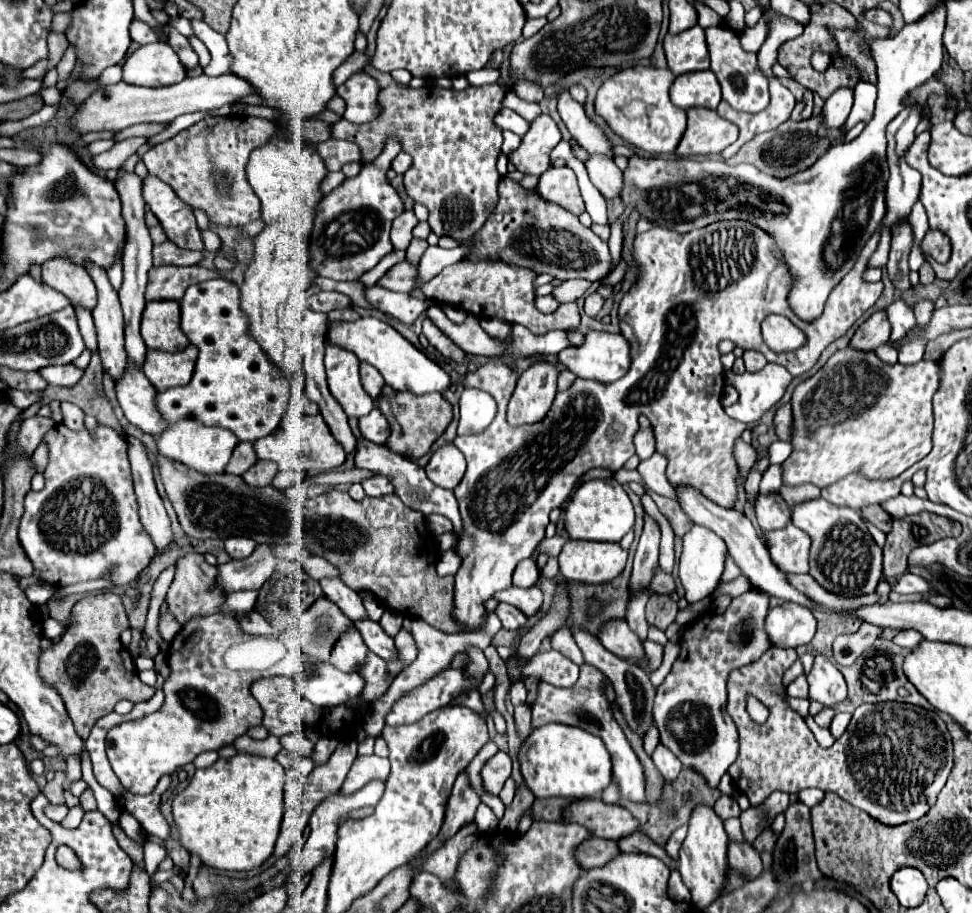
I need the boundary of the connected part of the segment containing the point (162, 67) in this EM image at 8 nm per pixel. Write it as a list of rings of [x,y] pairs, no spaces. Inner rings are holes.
[[[156,41],[138,47],[122,65],[122,81],[142,87],[164,87],[180,83],[186,69],[168,43]]]

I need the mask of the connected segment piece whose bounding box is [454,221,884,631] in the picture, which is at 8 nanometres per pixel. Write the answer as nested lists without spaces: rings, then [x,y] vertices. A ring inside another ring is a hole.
[[[718,221],[718,223],[712,223],[712,225],[704,227],[704,229],[690,231],[690,233],[686,233],[686,235],[674,233],[674,231],[670,231],[670,229],[656,227],[656,229],[650,229],[650,231],[646,231],[646,233],[636,235],[636,239],[634,239],[634,243],[632,243],[632,257],[634,257],[634,263],[636,263],[636,281],[632,283],[630,291],[624,293],[624,297],[620,299],[620,305],[618,305],[620,333],[628,339],[628,345],[630,345],[630,351],[632,351],[632,367],[628,369],[628,373],[626,373],[622,379],[618,379],[616,383],[600,383],[600,381],[580,381],[580,379],[576,379],[566,391],[560,391],[560,393],[556,395],[554,405],[552,405],[552,409],[550,409],[550,413],[546,415],[544,421],[540,421],[540,423],[536,423],[536,425],[526,425],[526,427],[516,427],[516,429],[514,429],[514,427],[510,427],[510,425],[506,423],[506,405],[508,405],[508,399],[510,399],[510,395],[512,395],[512,391],[514,391],[514,385],[516,385],[518,375],[512,373],[512,371],[510,371],[502,361],[498,361],[498,359],[492,359],[488,365],[480,367],[480,369],[476,369],[476,371],[466,373],[464,385],[466,385],[466,387],[478,387],[478,389],[490,393],[490,395],[496,399],[498,413],[496,413],[494,423],[492,423],[484,433],[480,433],[480,435],[470,435],[470,437],[456,437],[456,441],[454,441],[454,445],[464,453],[466,463],[468,463],[468,469],[466,469],[466,475],[464,475],[462,483],[454,489],[454,493],[456,493],[456,497],[458,497],[458,505],[460,505],[462,523],[464,523],[464,533],[460,533],[460,539],[458,539],[458,543],[454,545],[454,551],[462,557],[462,565],[460,565],[458,573],[456,573],[456,589],[454,589],[454,593],[456,593],[456,595],[454,595],[454,599],[456,599],[456,601],[454,601],[454,605],[456,605],[454,615],[456,615],[456,619],[458,619],[460,623],[466,623],[466,627],[470,627],[470,631],[476,631],[476,627],[480,625],[482,613],[484,613],[484,601],[490,599],[492,593],[502,591],[502,589],[508,589],[508,587],[512,585],[512,571],[514,571],[514,567],[516,567],[522,559],[526,559],[526,557],[530,557],[530,555],[534,553],[536,545],[544,539],[544,531],[546,531],[546,525],[548,525],[548,521],[550,521],[550,519],[548,519],[550,511],[552,511],[554,507],[560,507],[560,505],[568,499],[568,495],[572,493],[572,489],[574,489],[574,485],[578,483],[578,479],[580,479],[586,471],[590,471],[590,469],[594,469],[594,467],[618,471],[618,469],[621,469],[625,462],[634,455],[632,437],[634,437],[636,431],[638,431],[638,417],[641,413],[642,415],[646,415],[646,417],[650,419],[650,423],[652,423],[654,437],[656,437],[656,451],[660,451],[660,453],[664,453],[664,455],[668,457],[668,469],[666,469],[668,481],[670,481],[672,485],[680,485],[680,483],[686,485],[686,483],[688,483],[688,485],[696,487],[698,491],[702,491],[708,499],[716,501],[718,505],[722,505],[722,507],[732,507],[734,501],[736,501],[736,459],[734,459],[734,455],[732,455],[732,447],[734,447],[734,439],[742,435],[742,431],[746,429],[746,425],[740,423],[740,421],[730,419],[730,417],[724,413],[724,407],[722,407],[722,403],[720,403],[720,397],[722,397],[722,391],[724,391],[724,367],[722,367],[722,363],[720,363],[718,350],[720,341],[722,341],[722,339],[730,339],[732,343],[736,343],[736,347],[742,347],[742,349],[756,349],[756,351],[760,351],[770,363],[778,363],[778,365],[786,367],[792,377],[798,377],[798,375],[810,371],[810,369],[816,365],[820,353],[826,349],[826,345],[832,343],[834,339],[842,337],[842,335],[860,319],[860,315],[862,315],[866,309],[870,309],[870,307],[876,303],[876,299],[881,296],[884,288],[881,281],[875,283],[864,281],[864,273],[866,273],[866,269],[868,269],[868,259],[870,259],[870,255],[876,251],[877,247],[878,233],[874,233],[872,239],[864,245],[864,249],[862,249],[862,253],[860,253],[860,257],[858,257],[854,269],[852,269],[852,271],[834,287],[834,291],[830,293],[830,297],[828,297],[828,301],[826,301],[826,307],[824,307],[824,313],[820,315],[820,319],[816,319],[816,321],[812,321],[812,323],[804,323],[804,321],[800,321],[800,319],[792,313],[792,309],[788,307],[786,295],[788,295],[788,281],[790,281],[790,279],[788,279],[786,263],[784,263],[782,253],[778,251],[778,247],[774,245],[772,237],[770,237],[766,231],[758,229],[756,225],[752,225],[752,223],[748,223],[748,221]],[[770,313],[784,315],[784,317],[788,317],[792,323],[796,323],[796,327],[800,327],[800,329],[806,333],[806,349],[798,349],[798,351],[792,351],[790,353],[772,353],[772,351],[764,345],[764,341],[762,341],[762,337],[760,337],[760,321],[762,321],[766,315],[770,315]]]

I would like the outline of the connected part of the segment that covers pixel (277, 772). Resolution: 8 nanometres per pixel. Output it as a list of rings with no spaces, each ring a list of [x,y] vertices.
[[[236,753],[236,755],[230,757],[230,759],[222,759],[222,757],[220,757],[214,765],[210,765],[210,767],[206,767],[206,769],[196,769],[196,773],[194,773],[194,777],[190,779],[188,787],[186,787],[182,793],[178,793],[178,795],[174,797],[174,803],[172,803],[174,821],[176,821],[178,829],[180,829],[180,839],[182,839],[184,847],[186,847],[188,851],[196,851],[196,853],[200,855],[202,863],[206,863],[206,865],[210,865],[210,867],[216,867],[216,869],[226,869],[226,871],[250,871],[250,869],[254,869],[254,867],[260,867],[260,865],[272,855],[272,851],[274,851],[274,843],[276,843],[276,837],[278,837],[278,831],[280,831],[280,821],[282,821],[285,809],[284,783],[288,781],[288,777],[292,777],[292,768],[290,774],[284,771],[284,767],[282,767],[276,759],[272,759],[272,757],[260,757],[260,755],[252,755],[252,753]]]

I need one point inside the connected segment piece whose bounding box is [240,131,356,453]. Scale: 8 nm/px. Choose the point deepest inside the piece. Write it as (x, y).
(285, 175)

